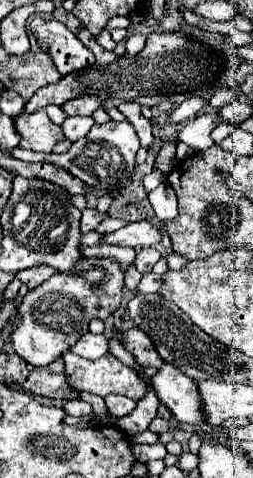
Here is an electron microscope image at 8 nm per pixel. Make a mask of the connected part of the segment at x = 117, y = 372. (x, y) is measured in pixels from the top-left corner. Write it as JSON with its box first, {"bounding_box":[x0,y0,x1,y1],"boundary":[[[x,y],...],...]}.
{"bounding_box":[63,352,147,400],"boundary":[[[65,352],[63,354],[63,360],[65,360],[65,374],[67,374],[67,380],[69,384],[79,390],[79,392],[91,392],[91,394],[97,394],[97,396],[109,396],[109,394],[121,394],[121,396],[127,396],[131,400],[139,400],[141,396],[147,394],[147,384],[145,380],[139,378],[139,374],[131,368],[127,368],[121,360],[117,360],[115,356],[107,354],[99,360],[87,360],[87,358],[81,358],[73,352]]]}

